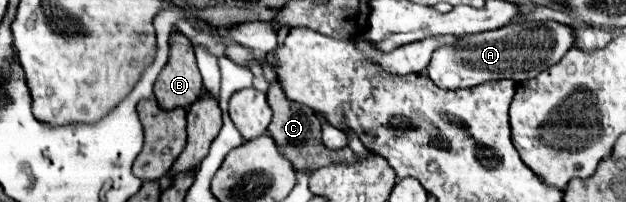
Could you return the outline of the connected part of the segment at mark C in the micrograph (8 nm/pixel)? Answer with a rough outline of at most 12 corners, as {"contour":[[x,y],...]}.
{"contour":[[273,82],[267,128],[295,172],[355,164],[351,148],[329,150],[321,122]]}

